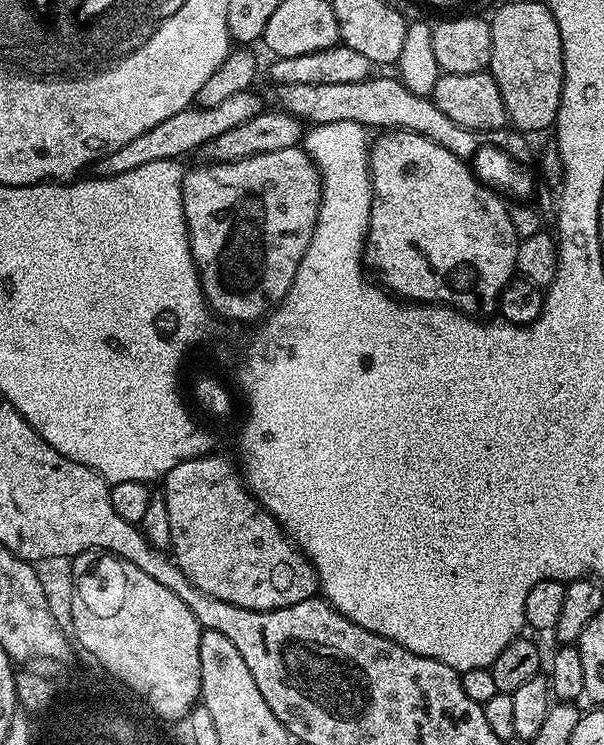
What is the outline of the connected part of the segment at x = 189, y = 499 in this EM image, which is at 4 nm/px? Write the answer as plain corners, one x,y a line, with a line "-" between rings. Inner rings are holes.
216,455
195,456
192,460
178,462
174,470
162,477
167,517
170,518
170,555
182,574
186,574
202,594
210,594
210,598
255,612
294,606
313,599
318,592
318,581
312,563
285,536
279,522
248,491
241,473
232,469
226,457

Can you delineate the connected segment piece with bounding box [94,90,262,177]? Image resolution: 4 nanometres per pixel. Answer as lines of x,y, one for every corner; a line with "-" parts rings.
249,90
234,94
231,98
226,98
219,106
209,108
183,108
178,114
171,118
166,118
166,122
158,122
154,130
146,130
134,138
134,142
126,142
122,150
114,150
114,154
106,154
94,165
95,175
117,176
126,174
130,170
138,170
138,166
146,166
146,162
162,162
163,160
180,160
184,155
195,153
197,148
201,148
210,138
218,138
218,134
226,134
226,130
234,130
234,126
242,126
254,114
262,111
262,104
255,96
255,91

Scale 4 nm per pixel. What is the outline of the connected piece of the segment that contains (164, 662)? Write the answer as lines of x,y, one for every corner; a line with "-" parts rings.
83,552
72,560
73,570
73,628
71,635
75,643
87,655
108,665
111,673
123,677
123,687
133,697
146,705
149,713
164,720
183,721
200,700
202,666
198,662
200,645
200,623
190,614
190,606
166,590
159,582
154,582
146,570
138,570
134,562
126,562
113,552

